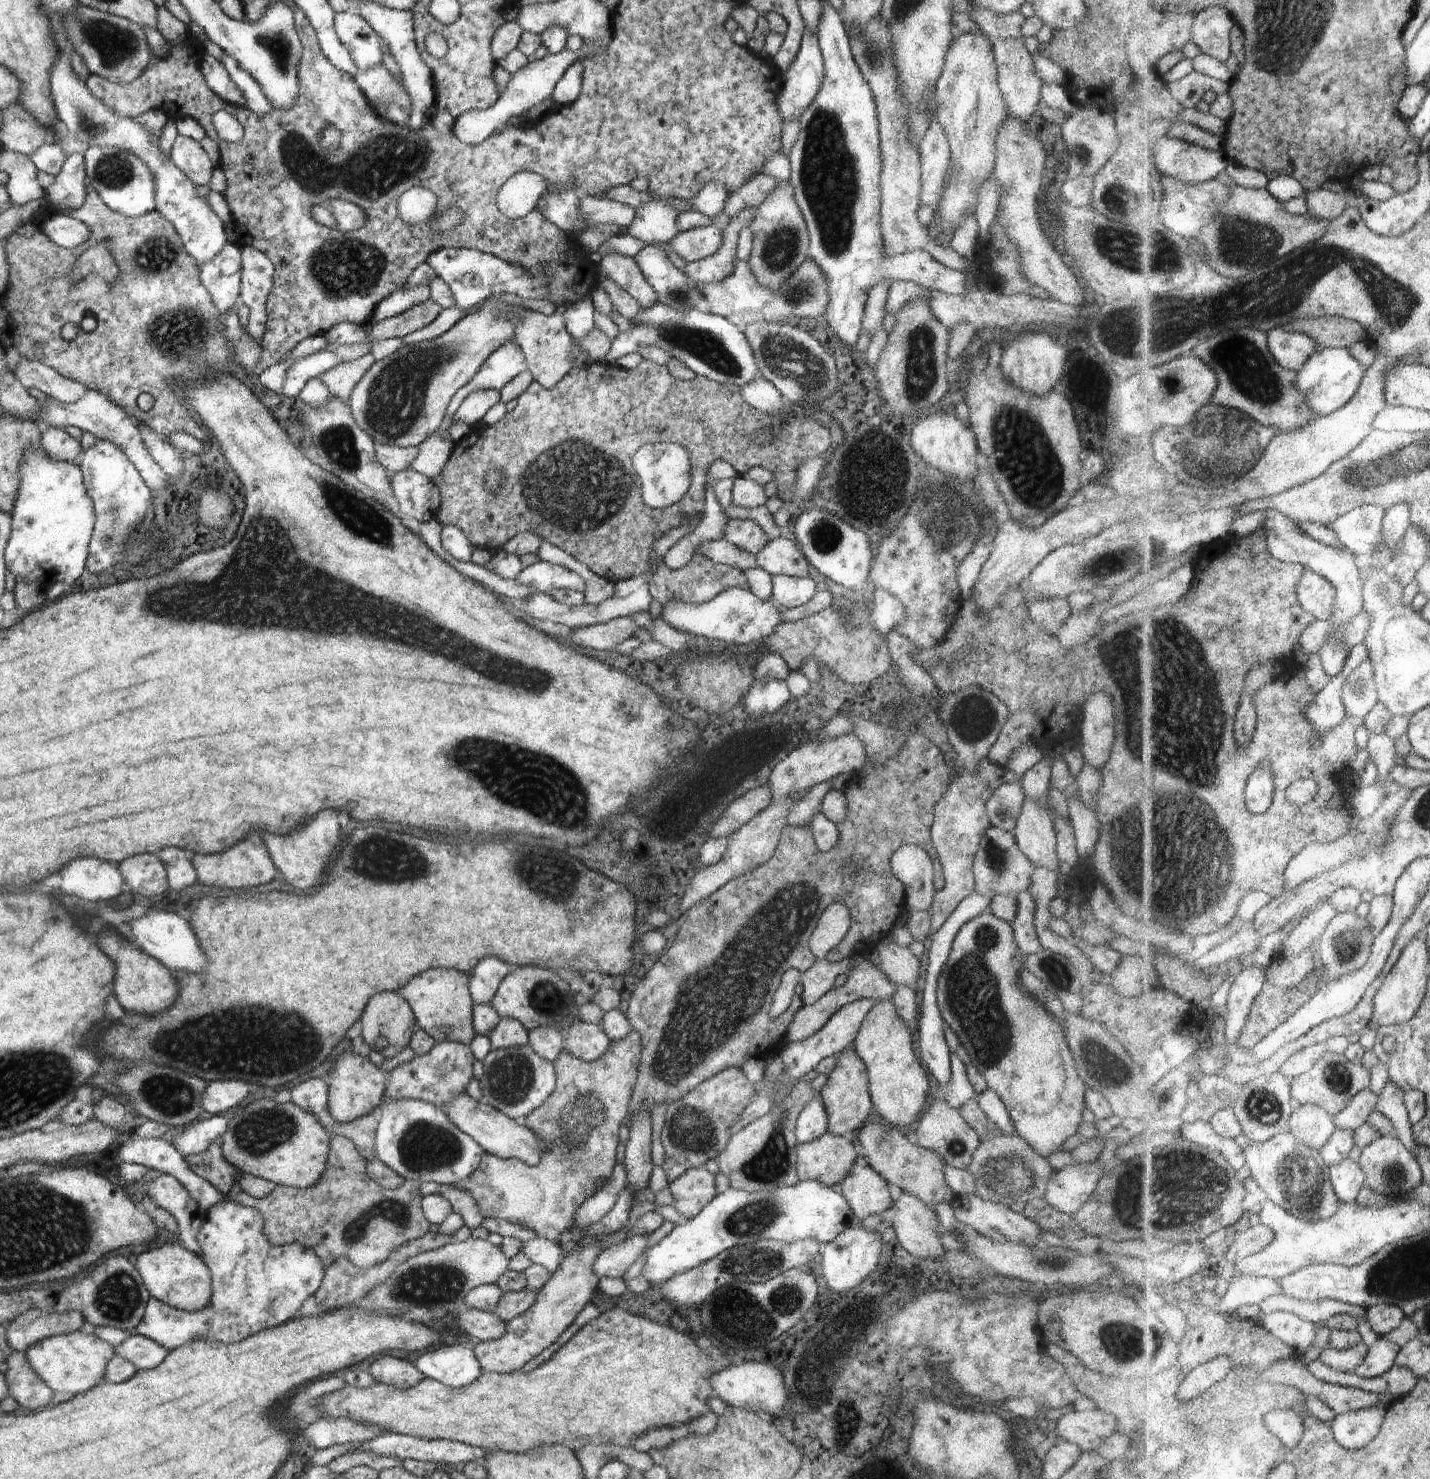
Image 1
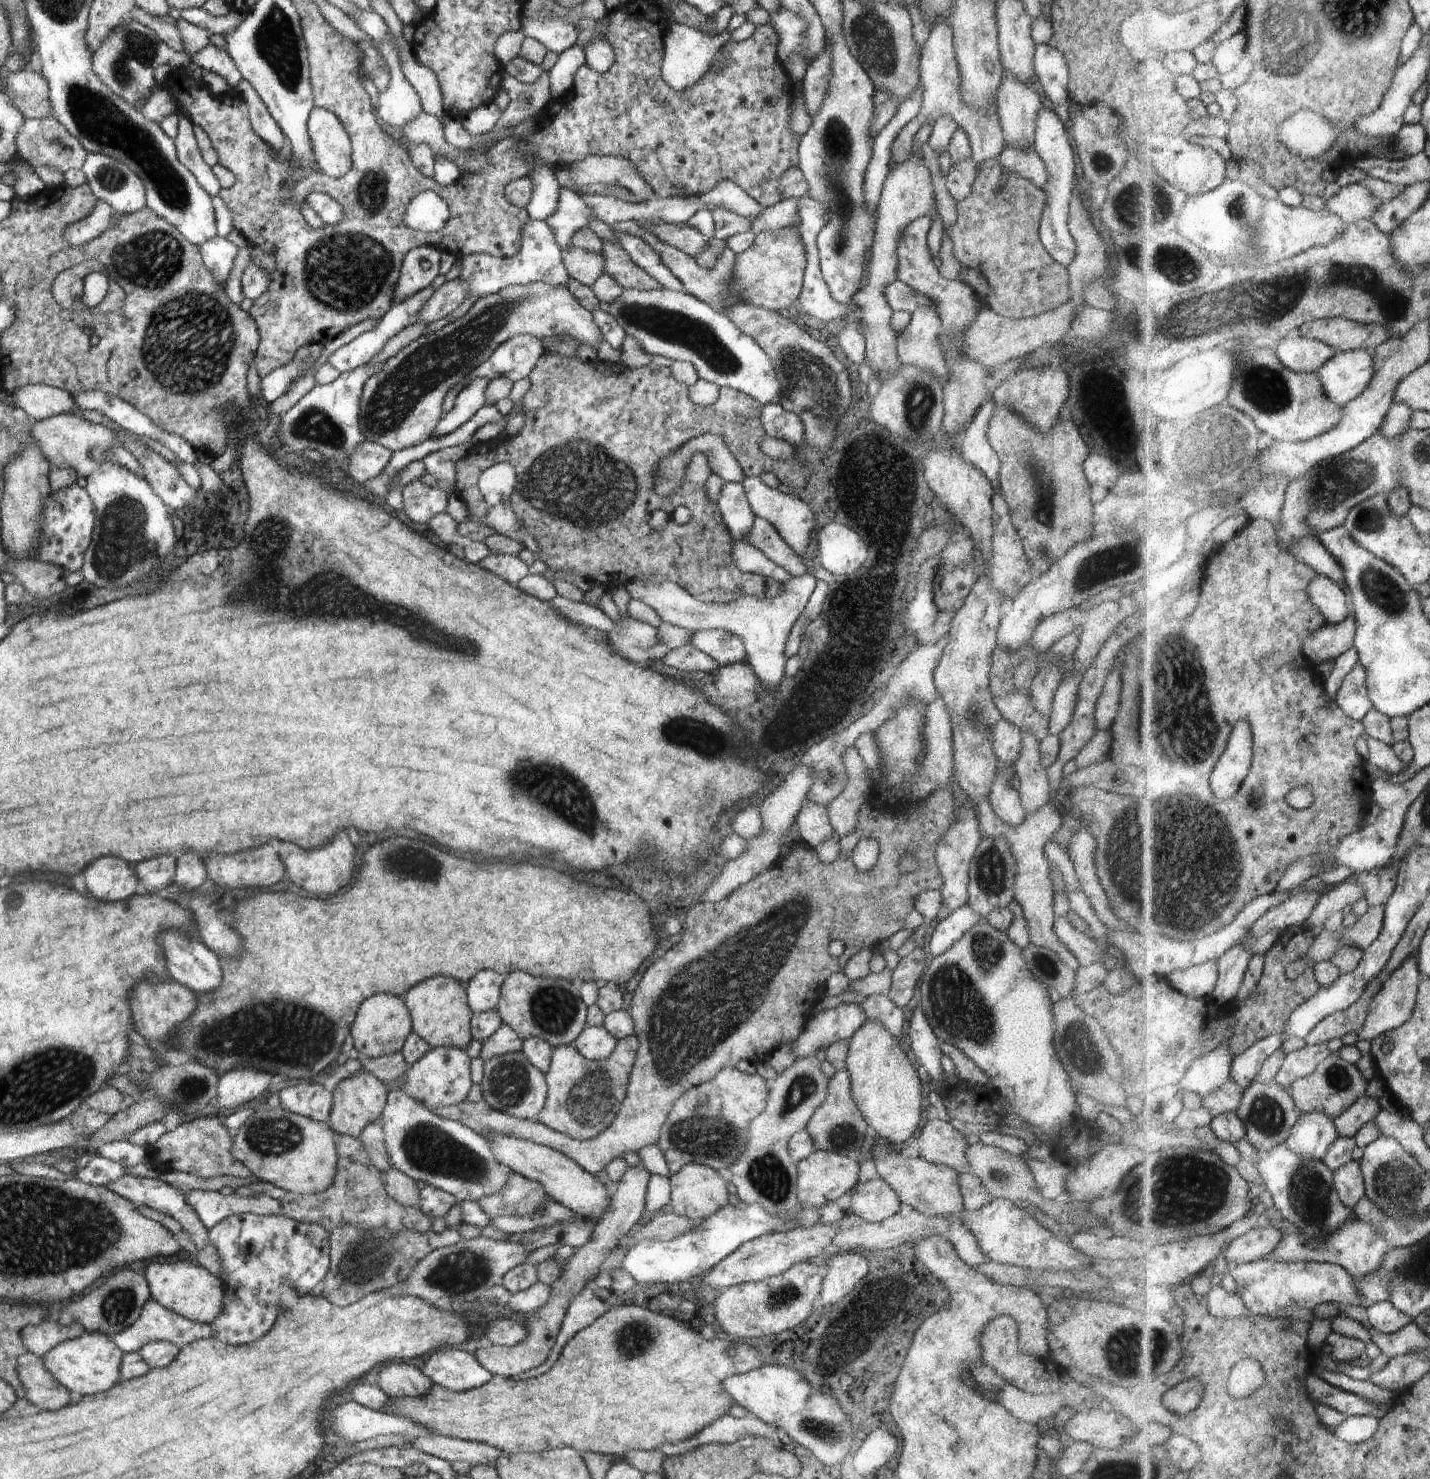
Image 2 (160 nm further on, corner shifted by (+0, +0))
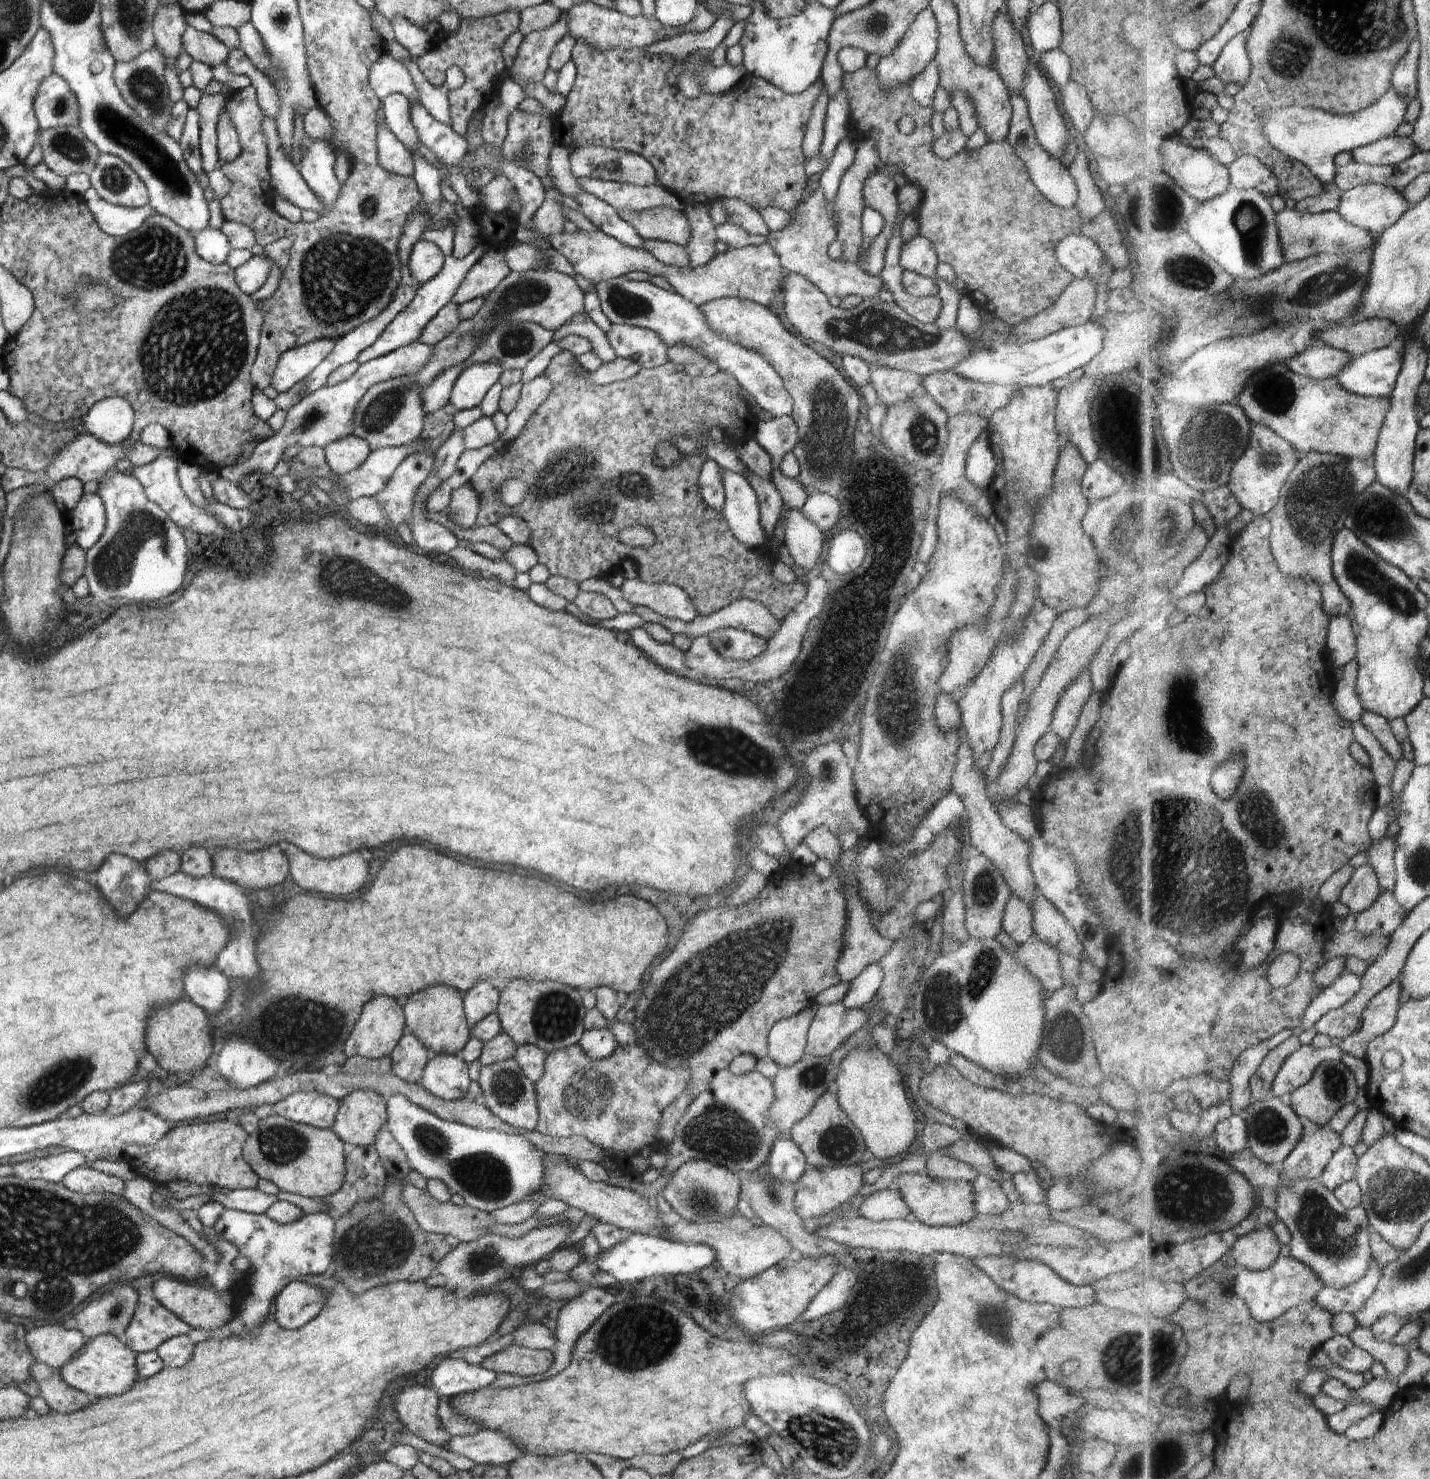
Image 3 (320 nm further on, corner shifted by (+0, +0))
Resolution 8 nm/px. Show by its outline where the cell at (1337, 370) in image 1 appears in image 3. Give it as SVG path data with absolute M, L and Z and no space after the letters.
M1397 345L1353 356L1354 360L1335 378L1352 394L1391 398L1403 370L1404 356Z

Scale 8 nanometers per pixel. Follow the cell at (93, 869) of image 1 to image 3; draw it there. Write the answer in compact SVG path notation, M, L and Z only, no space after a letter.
M112 854L96 872L96 884L108 904L128 918L152 891L150 875L132 858Z

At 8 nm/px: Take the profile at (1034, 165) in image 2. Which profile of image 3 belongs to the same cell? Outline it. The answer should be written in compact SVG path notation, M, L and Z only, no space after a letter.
M1012 92L1012 94L1009 94L1009 98L1012 108L1012 117L1009 123L1009 132L1006 142L1014 148L1020 160L1024 162L1030 179L1036 186L1036 189L1038 189L1047 200L1050 200L1055 206L1060 206L1060 208L1070 209L1074 207L1076 200L1078 200L1078 192L1072 176L1070 176L1066 167L1056 162L1056 160L1038 144L1030 120L1028 106L1023 96Z

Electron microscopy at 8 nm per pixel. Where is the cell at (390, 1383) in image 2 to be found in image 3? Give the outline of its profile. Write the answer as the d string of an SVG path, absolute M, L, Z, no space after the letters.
M413 1381L397 1393L394 1410L411 1434L446 1449L446 1440L450 1440L451 1436L442 1430L440 1424L439 1408L442 1402L432 1386L422 1386Z

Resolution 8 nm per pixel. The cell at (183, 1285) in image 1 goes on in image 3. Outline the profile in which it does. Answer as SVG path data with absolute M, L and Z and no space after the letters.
M162 1276L162 1278L154 1282L150 1293L166 1310L178 1316L180 1320L186 1322L188 1326L192 1326L194 1329L206 1330L208 1332L210 1330L219 1330L232 1318L233 1298L228 1290L217 1292L212 1286L204 1288L201 1285L192 1284L192 1282L182 1278Z

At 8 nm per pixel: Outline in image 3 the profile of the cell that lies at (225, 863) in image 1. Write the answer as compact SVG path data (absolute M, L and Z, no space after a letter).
M270 846L270 848L260 850L260 852L242 852L242 850L234 850L234 848L220 848L212 856L212 864L212 874L216 878L230 880L242 890L266 890L266 888L272 888L276 884L287 882L290 877L288 858L278 846Z

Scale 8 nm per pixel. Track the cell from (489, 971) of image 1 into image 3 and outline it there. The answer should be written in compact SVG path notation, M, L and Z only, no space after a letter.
M480 982L474 988L462 992L462 1001L468 1027L486 1018L490 1014L497 1013L500 992L488 982Z

